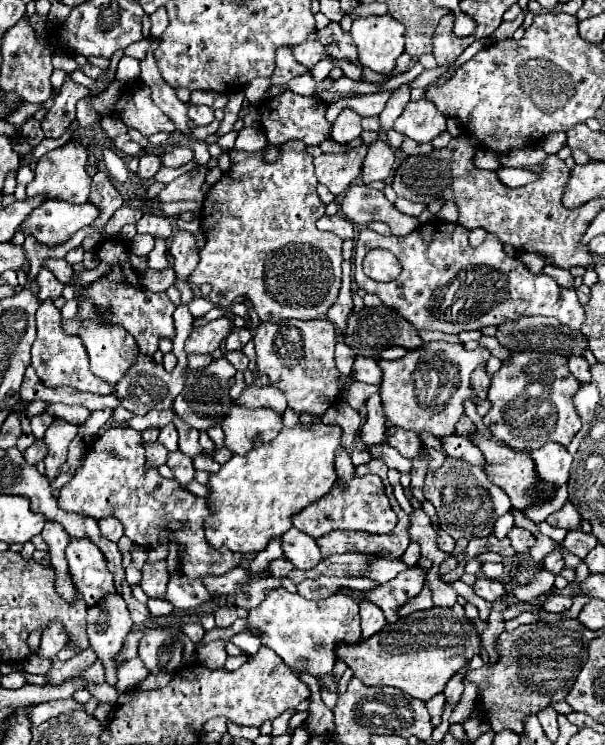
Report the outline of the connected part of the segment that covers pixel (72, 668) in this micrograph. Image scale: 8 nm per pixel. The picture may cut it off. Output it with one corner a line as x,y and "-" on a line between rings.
88,647
88,649
84,649
84,651
78,651
72,659
68,659
68,661
60,661
60,659
52,659
54,661
54,667
52,667
52,671
48,673
48,677
50,677
50,681
48,683
62,683
62,681
66,681
66,679
70,679
70,677
76,677
78,673
82,673
88,665
92,665
94,661
96,661
96,653
94,653
94,649
92,647

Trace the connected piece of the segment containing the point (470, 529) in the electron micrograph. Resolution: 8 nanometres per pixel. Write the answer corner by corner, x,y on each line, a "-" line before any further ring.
450,457
444,461
444,465
438,471
426,475
424,495
436,507
442,529
454,541
464,537
472,539
472,537
490,535
496,519
512,509
506,493
502,493
502,489
498,489
492,481
488,481
484,469
466,465
466,461

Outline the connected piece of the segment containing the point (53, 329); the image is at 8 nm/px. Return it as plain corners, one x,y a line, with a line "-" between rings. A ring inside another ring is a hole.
42,301
38,311
36,311
36,325
38,325
38,337
32,345
32,367
36,369
36,375
46,387
72,387
76,391
90,391
96,395
106,395
112,393
110,385
106,385
102,379
94,377
90,373
88,365
88,355
86,349
80,341
80,337
66,337
62,335
62,317
60,311
54,307
52,301

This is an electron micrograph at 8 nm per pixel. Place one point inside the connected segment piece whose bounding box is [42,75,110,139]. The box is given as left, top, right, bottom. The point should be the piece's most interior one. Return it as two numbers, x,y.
62,113

